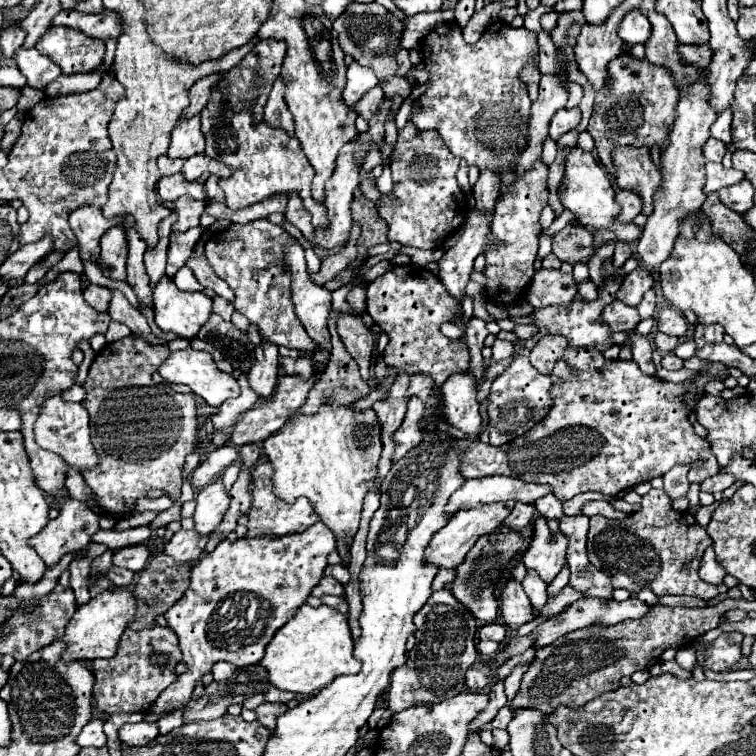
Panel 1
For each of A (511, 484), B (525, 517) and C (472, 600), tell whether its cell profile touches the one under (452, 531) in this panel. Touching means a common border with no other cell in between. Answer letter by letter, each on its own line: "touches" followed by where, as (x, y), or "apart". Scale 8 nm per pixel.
A: touches (482, 506)
B: touches (509, 514)
C: touches (475, 544)

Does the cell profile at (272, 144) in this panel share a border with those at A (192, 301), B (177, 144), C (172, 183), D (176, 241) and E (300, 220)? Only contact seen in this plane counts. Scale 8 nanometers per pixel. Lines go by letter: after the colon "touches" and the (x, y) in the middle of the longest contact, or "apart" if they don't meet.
A: apart
B: touches (202, 132)
C: apart
D: apart
E: touches (304, 208)

